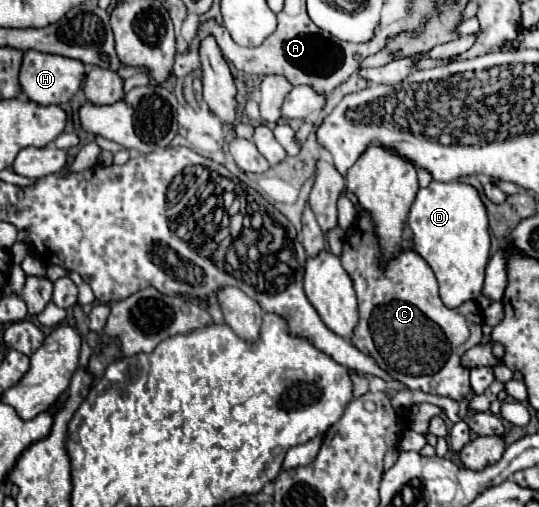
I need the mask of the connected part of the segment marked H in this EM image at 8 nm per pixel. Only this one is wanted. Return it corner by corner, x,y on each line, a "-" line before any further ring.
26,51
20,67
20,87
28,101
46,107
46,105
64,105
68,103
82,85
84,63
76,59
62,59
60,55
42,55
38,51

